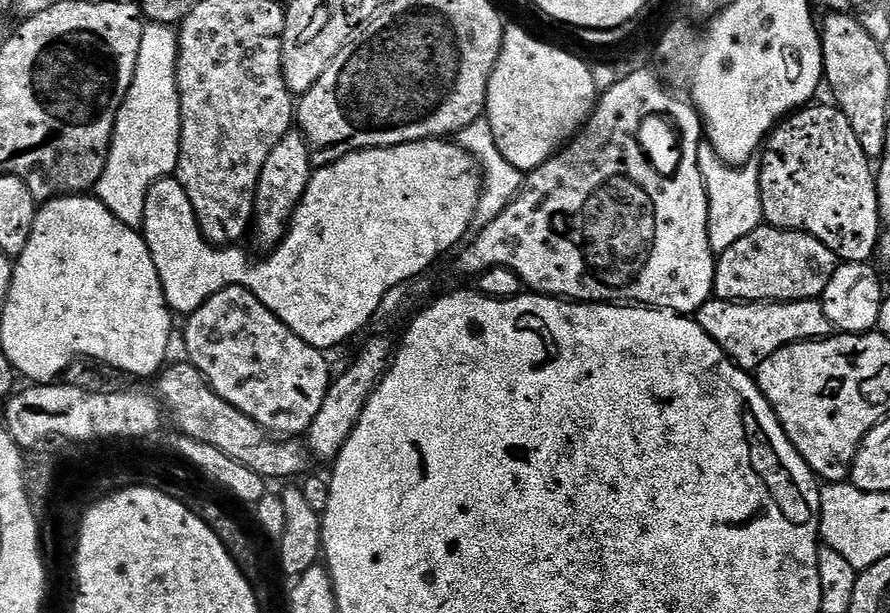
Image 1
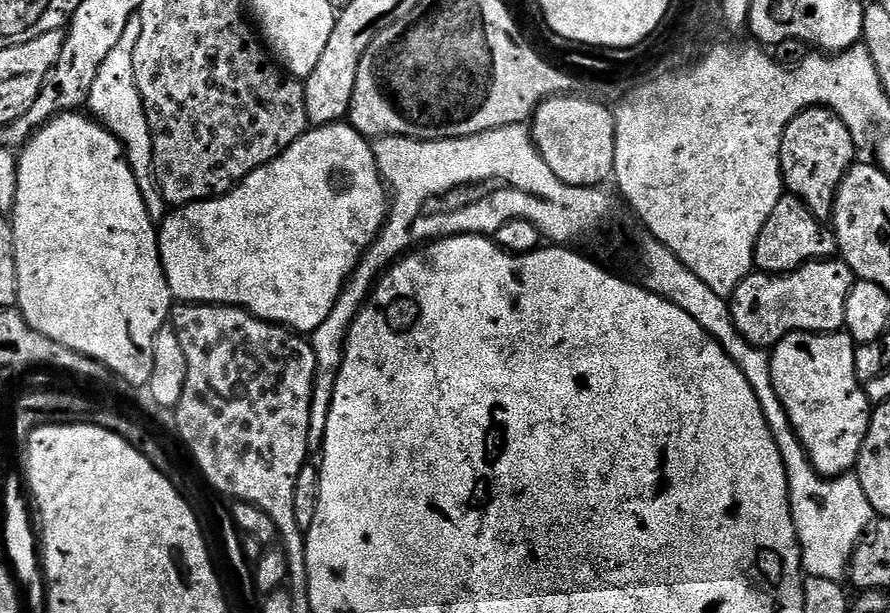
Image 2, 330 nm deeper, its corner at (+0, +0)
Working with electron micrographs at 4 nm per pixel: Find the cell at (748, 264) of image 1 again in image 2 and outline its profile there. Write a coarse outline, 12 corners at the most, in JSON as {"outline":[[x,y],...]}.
{"outline":[[797,196],[758,234],[755,267],[794,272],[835,257],[835,231]]}

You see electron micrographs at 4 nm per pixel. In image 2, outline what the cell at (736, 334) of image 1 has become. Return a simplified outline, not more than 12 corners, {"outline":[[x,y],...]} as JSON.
{"outline":[[840,258],[753,271],[734,326],[771,349],[791,332],[841,331],[853,283]]}

